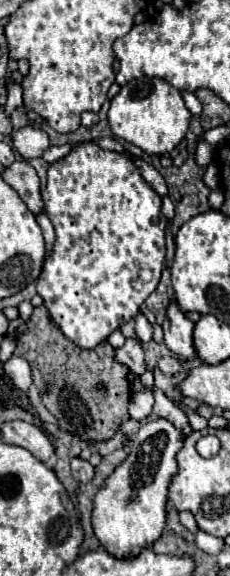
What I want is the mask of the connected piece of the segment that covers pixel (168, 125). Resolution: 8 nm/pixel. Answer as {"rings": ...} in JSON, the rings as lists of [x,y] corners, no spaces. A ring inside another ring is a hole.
{"rings":[[[138,77],[126,83],[112,99],[108,111],[108,121],[114,137],[140,147],[148,155],[170,153],[184,139],[190,127],[190,119],[192,113],[184,105],[182,93],[164,79],[156,77]]]}

